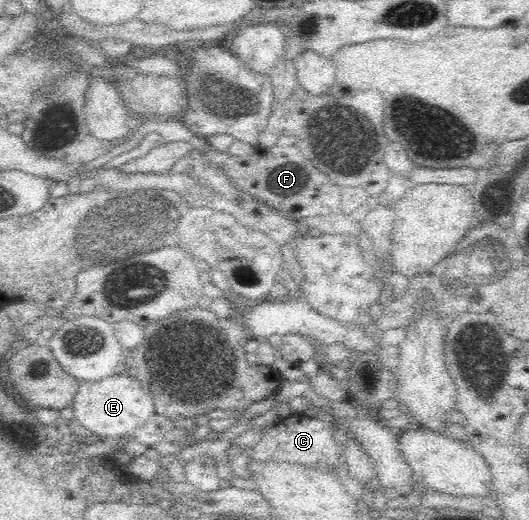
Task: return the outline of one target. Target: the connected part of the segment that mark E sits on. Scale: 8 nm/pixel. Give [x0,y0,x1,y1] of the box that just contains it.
[73,376,155,443]

